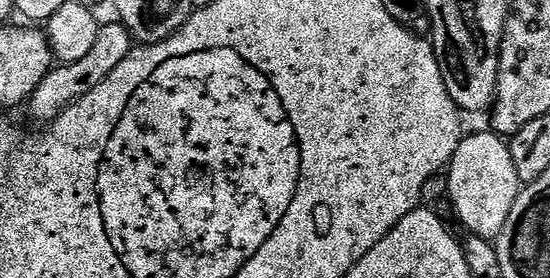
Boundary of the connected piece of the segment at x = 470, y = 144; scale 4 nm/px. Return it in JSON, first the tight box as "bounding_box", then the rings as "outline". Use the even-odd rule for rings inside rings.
{"bounding_box":[446,130,522,241],"outline":[[[491,130],[476,132],[473,136],[465,135],[460,141],[458,150],[452,156],[446,169],[448,176],[448,196],[452,199],[452,208],[456,216],[468,227],[467,231],[474,236],[481,236],[495,241],[496,236],[506,226],[506,218],[510,218],[510,210],[514,210],[514,202],[522,187],[517,172],[514,170],[514,158],[510,158],[508,144]]]}

